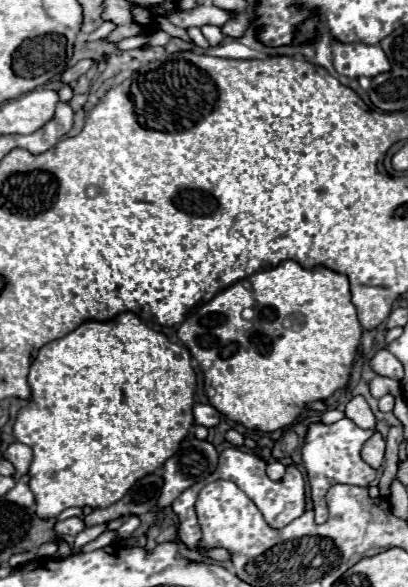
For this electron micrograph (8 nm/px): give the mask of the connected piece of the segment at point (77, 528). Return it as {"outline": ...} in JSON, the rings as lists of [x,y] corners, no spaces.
{"outline":[[[69,518],[55,524],[55,532],[61,536],[77,536],[83,530],[85,530],[85,522],[81,518]]]}

